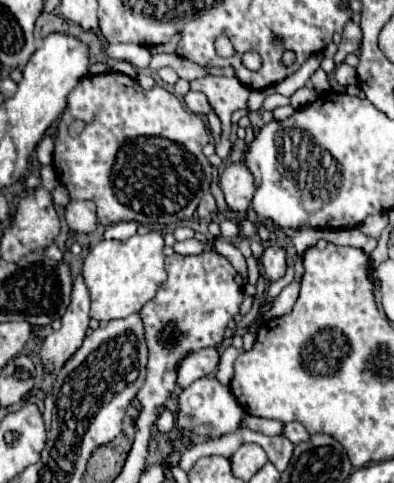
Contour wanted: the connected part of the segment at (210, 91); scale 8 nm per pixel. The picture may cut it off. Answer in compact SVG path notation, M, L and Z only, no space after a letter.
M205 75L191 83L193 91L201 91L207 95L211 109L221 119L221 139L215 143L216 153L219 157L228 157L231 151L231 115L237 109L247 107L249 89L241 85L235 77L213 77Z

